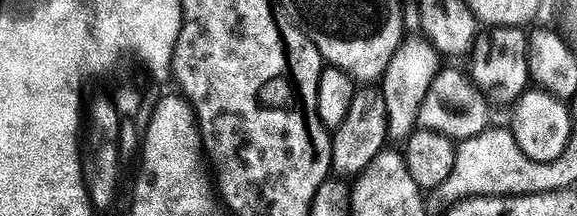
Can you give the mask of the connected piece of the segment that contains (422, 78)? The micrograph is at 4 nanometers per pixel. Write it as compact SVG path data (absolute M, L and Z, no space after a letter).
M422 36L404 40L399 50L393 55L389 67L381 82L381 96L387 110L387 135L392 142L406 142L419 125L421 103L429 95L429 87L441 68L441 55L431 46L431 42Z

